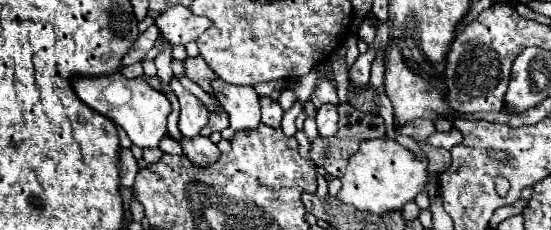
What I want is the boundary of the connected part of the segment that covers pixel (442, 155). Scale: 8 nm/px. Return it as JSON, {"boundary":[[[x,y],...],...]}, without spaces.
{"boundary":[[[416,140],[416,142],[428,158],[428,171],[440,174],[450,166],[452,158],[449,150],[434,148],[426,144],[425,141]]]}

